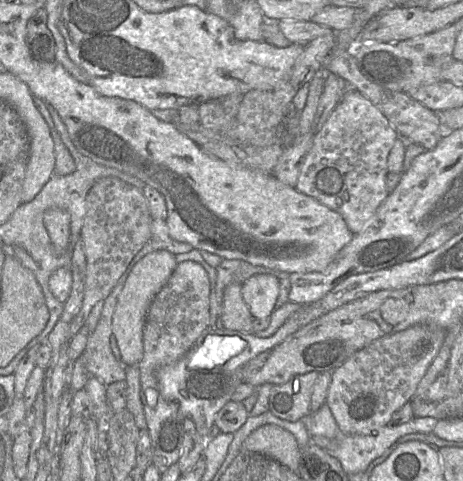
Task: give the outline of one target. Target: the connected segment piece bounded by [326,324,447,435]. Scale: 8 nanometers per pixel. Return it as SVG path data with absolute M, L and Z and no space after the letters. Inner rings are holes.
M414 325L373 341L334 369L326 404L339 428L349 435L369 435L389 425L393 414L411 401L446 333L434 325Z

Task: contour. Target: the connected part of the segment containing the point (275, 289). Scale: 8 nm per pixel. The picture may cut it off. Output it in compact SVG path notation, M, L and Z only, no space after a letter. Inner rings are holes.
M271 274L253 275L242 284L241 293L253 318L270 317L279 295L279 280Z

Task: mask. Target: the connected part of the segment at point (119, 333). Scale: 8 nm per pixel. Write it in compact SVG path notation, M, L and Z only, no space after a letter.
M157 250L145 255L132 268L118 296L112 318L112 334L120 351L121 359L126 367L138 366L143 357L143 328L149 306L165 285L177 261L175 255L166 250Z

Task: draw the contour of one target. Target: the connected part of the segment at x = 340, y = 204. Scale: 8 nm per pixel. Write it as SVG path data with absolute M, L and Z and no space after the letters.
M348 89L343 95L340 102L337 104L335 109L332 111L332 113L328 117L325 124L315 135L312 146L303 161L303 164L299 173L299 177L297 179L297 183L295 186L296 190L302 194L305 194L307 196L310 196L316 199L322 205L339 213L344 219L349 230L353 234L359 233L367 226L369 221L373 218L377 208L386 199L386 197L389 194L389 191L387 190L386 183L385 183L386 174L389 172L387 169L387 160L388 160L389 153L392 147L394 146L397 138L398 138L397 132L395 131L393 126L390 124L388 119L383 115L383 113L377 107L375 107L368 98L363 96L357 90Z

